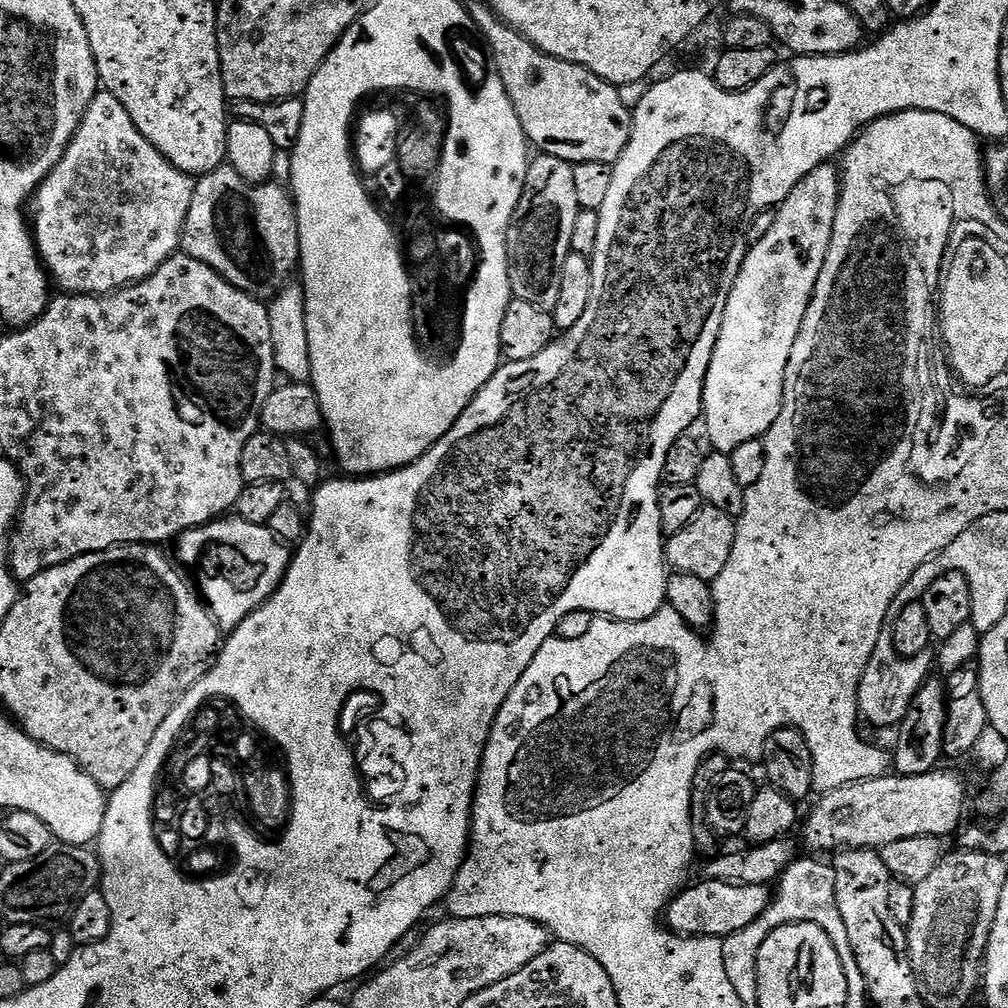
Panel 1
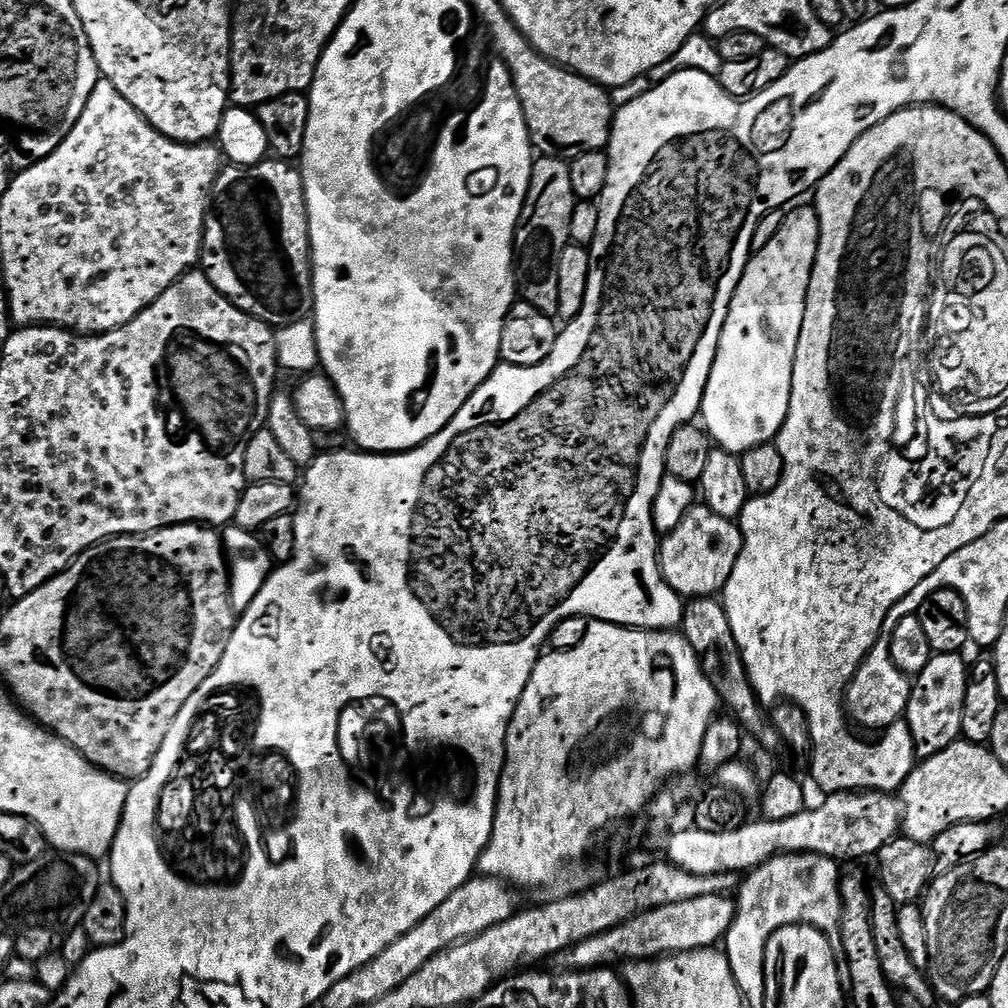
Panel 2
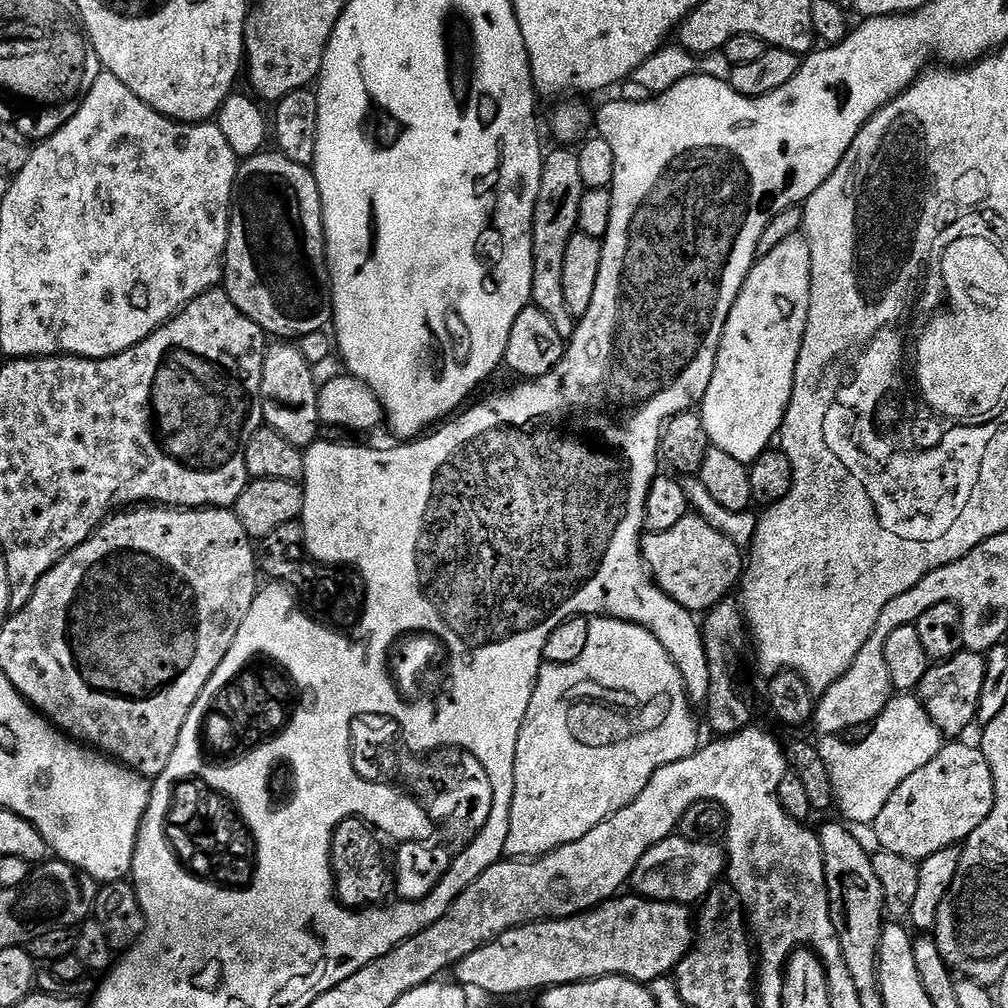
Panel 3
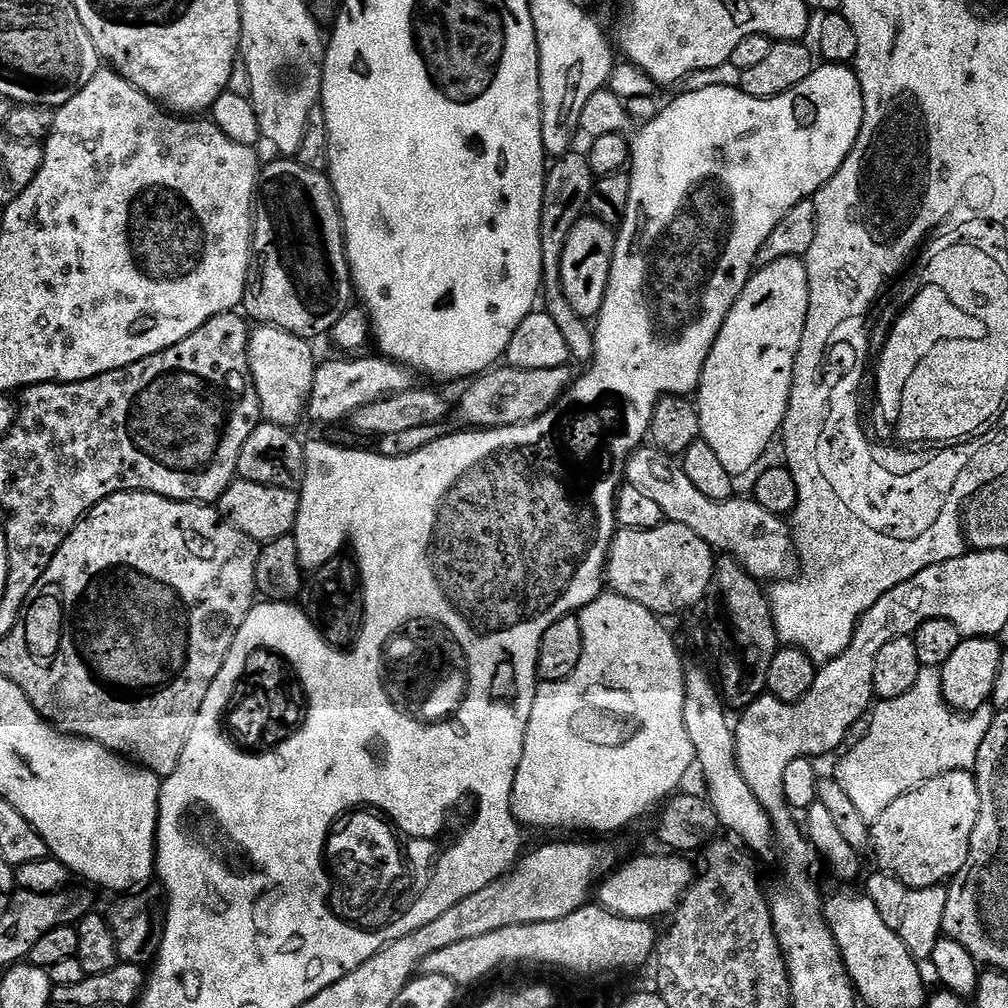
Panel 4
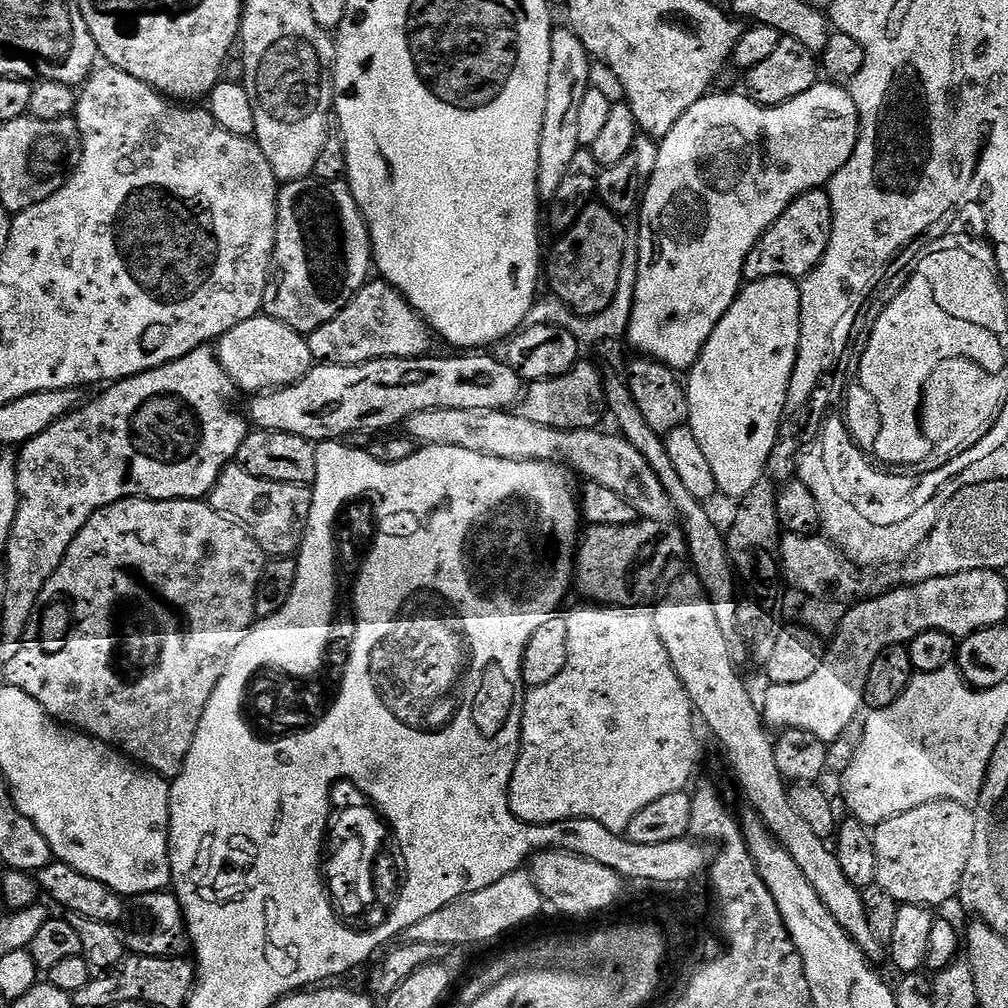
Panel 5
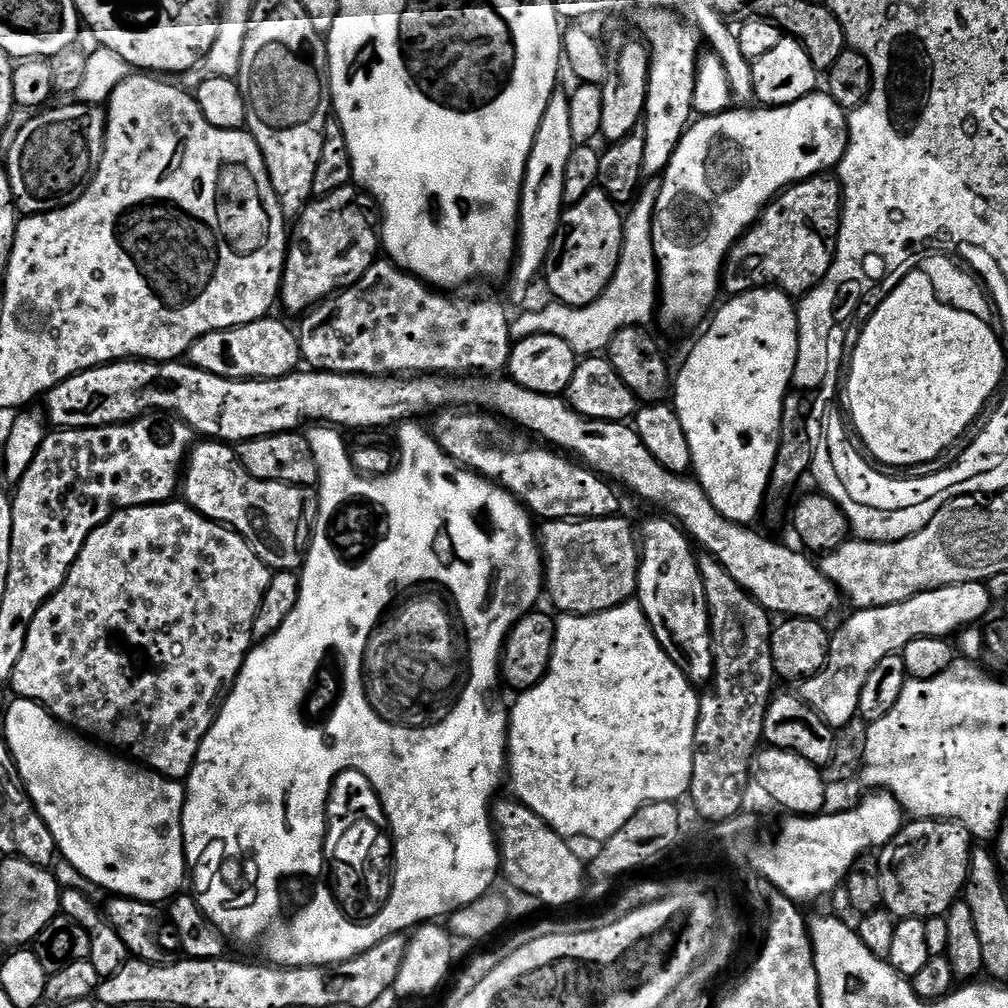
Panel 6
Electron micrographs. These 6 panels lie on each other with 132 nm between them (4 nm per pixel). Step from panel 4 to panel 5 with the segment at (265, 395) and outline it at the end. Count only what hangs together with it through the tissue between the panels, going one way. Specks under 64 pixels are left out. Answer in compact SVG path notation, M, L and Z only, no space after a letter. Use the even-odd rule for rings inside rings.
M263 314L250 318L246 322L238 322L238 326L234 326L226 335L220 337L214 351L222 370L228 372L229 381L235 387L237 384L242 391L248 392L247 394L259 394L271 392L277 388L289 388L291 384L297 384L314 367L305 333L295 332L290 326Z

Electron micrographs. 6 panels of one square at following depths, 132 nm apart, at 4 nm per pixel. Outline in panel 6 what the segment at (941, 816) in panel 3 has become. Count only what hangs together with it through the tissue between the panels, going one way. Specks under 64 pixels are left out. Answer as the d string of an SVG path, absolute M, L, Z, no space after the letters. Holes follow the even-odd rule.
M912 818L899 834L879 849L880 885L883 907L897 920L927 920L929 916L943 916L957 903L968 883L968 867L972 857L974 837L957 820L921 820Z

